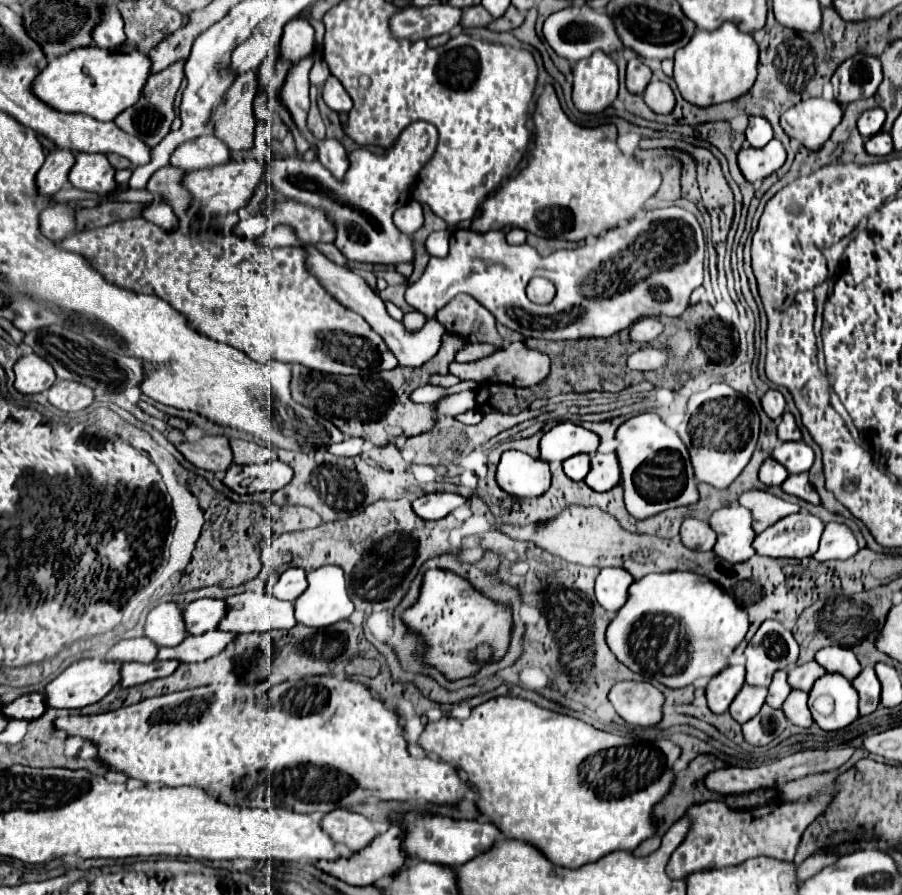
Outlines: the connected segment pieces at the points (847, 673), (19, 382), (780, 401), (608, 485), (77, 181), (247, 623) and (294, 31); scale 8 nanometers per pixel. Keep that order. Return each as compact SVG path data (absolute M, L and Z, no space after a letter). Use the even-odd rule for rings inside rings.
M829 646L817 652L815 660L827 670L827 672L839 672L847 680L855 680L861 672L861 664L853 650L841 648L841 646Z
M27 354L21 356L21 360L17 360L15 378L15 388L19 392L37 394L51 388L57 376L53 374L53 368L45 360L41 360L41 356Z
M769 390L763 398L761 398L761 404L763 404L763 410L767 412L769 418L781 418L783 412L785 412L785 398L779 390Z
M615 452L591 456L591 470L585 476L585 484L595 488L597 492L605 492L617 486L619 480L621 480L621 468Z
M75 154L75 166L69 172L69 182L85 192L111 194L119 188L115 182L115 168L105 154Z
M243 592L229 596L227 614L219 624L221 630L235 634L269 632L279 628L293 628L297 624L293 616L293 602L277 600L269 592Z
M293 20L285 26L281 36L281 58L275 68L275 88L279 90L297 60L311 56L315 50L315 30L309 22Z

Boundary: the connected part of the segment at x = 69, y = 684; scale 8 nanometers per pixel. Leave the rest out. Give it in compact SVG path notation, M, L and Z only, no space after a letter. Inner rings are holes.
M85 658L67 666L55 680L51 680L45 688L47 706L51 708L83 708L99 702L105 694L109 694L121 680L121 664L109 664L103 658Z

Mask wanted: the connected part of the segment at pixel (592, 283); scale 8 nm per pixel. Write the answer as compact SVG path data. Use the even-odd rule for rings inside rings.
M657 208L643 214L636 214L631 220L623 221L603 235L589 238L583 246L562 249L541 256L529 244L509 246L503 232L473 232L455 230L451 234L451 250L445 258L431 258L423 276L411 284L405 292L405 300L427 318L433 318L451 298L457 294L469 294L481 302L497 322L521 332L525 338L545 338L545 340L577 340L577 338L609 338L619 330L631 326L635 320L645 316L679 316L689 306L691 292L703 284L703 258L705 242L703 230L695 218L685 208ZM543 276L549 278L557 294L549 304L533 304L525 296L525 286L529 278Z

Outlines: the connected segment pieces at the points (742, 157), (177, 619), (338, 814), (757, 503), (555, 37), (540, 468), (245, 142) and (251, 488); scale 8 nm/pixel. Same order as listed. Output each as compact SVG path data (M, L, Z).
M773 138L763 148L753 148L753 146L745 144L739 150L739 168L749 182L755 182L755 180L765 178L765 176L773 174L775 170L779 170L783 166L785 158L787 158L785 146L777 138Z
M163 602L155 606L145 622L145 636L149 636L157 646L177 646L187 636L185 618L175 602Z
M347 810L329 812L321 824L335 842L347 846L353 852L359 852L369 842L373 842L375 836L379 836L369 818Z
M749 490L739 498L739 504L753 512L753 528L757 534L777 520L801 510L797 504L787 502L767 490Z
M583 4L577 12L573 8L563 8L555 14L551 14L543 24L543 36L559 56L563 56L567 60L575 60L575 62L591 56L591 52L595 52L595 50L609 52L613 46L623 46L609 16L603 12L591 10L587 4Z
M509 450L501 456L497 468L497 484L511 496L541 496L551 484L549 464L543 460L533 460L529 454Z
M259 68L243 72L237 76L235 84L229 88L227 98L221 108L217 108L215 136L221 138L231 150L245 150L253 146L253 100L259 86Z
M271 460L265 464L231 464L225 472L223 484L237 494L277 492L293 478L293 470L281 462Z

